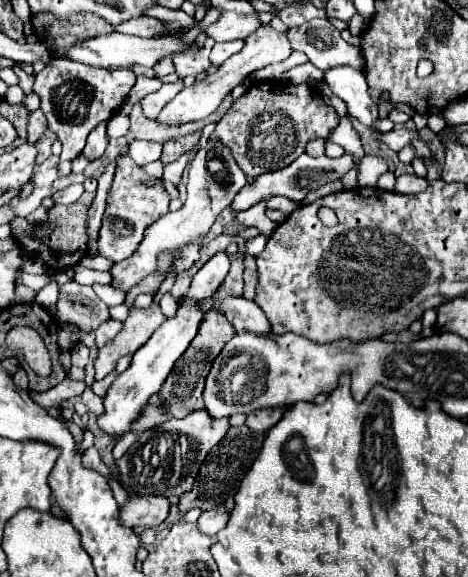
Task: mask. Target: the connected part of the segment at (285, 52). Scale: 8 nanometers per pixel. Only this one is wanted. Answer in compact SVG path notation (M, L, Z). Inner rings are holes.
M260 26L256 32L252 32L246 40L244 40L244 48L236 54L232 54L216 72L208 74L202 82L194 82L192 86L182 88L158 114L158 122L162 126L182 126L186 122L194 122L194 120L202 120L206 116L210 116L224 100L226 94L230 94L238 84L242 84L252 72L272 64L272 62L282 62L292 54L292 48L288 44L286 32L278 34L272 26Z

